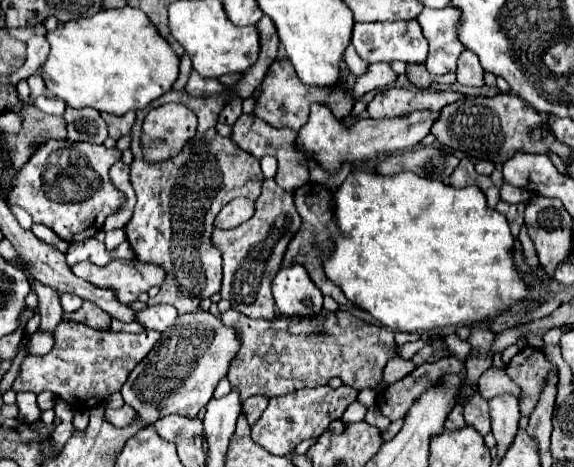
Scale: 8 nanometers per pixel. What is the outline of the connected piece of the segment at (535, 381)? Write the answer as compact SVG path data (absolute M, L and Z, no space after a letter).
M522 348L506 366L506 374L522 388L522 400L520 400L520 412L522 416L530 418L532 410L538 404L538 398L542 390L546 388L550 372L556 372L558 368L546 360L544 352L538 348Z

